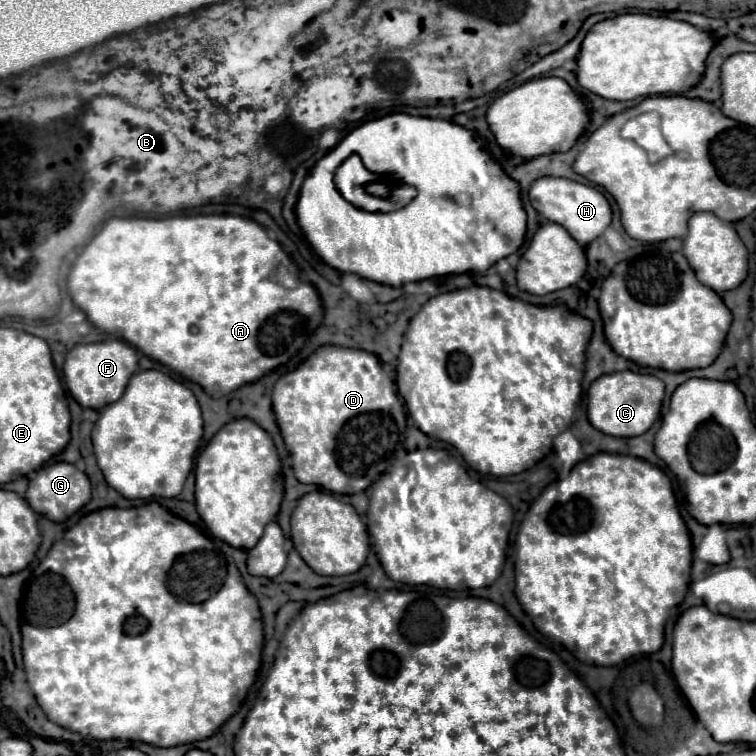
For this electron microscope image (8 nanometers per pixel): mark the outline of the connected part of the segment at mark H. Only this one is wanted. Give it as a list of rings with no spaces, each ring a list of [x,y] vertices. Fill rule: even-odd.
[[[539,177],[531,189],[529,189],[529,201],[531,207],[545,219],[561,225],[567,229],[567,233],[581,245],[589,245],[593,239],[597,239],[605,227],[611,223],[611,205],[607,197],[597,191],[591,185],[583,185],[577,181],[561,179],[561,177]]]

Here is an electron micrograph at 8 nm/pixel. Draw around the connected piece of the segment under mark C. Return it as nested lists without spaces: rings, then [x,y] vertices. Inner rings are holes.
[[[633,371],[609,373],[595,379],[589,387],[589,421],[595,429],[613,437],[637,437],[643,435],[659,417],[663,401],[663,381],[653,375],[641,375]]]

